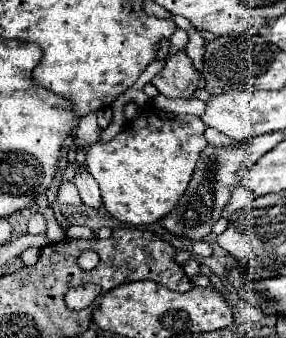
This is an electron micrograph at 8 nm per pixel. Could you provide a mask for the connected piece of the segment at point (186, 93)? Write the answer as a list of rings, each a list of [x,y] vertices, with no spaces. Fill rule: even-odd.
[[[179,50],[167,56],[163,70],[151,80],[151,84],[167,98],[191,98],[197,88],[205,86],[205,80],[193,68],[185,50]]]

